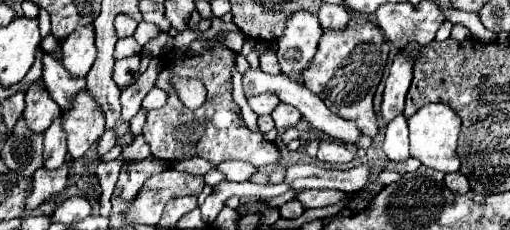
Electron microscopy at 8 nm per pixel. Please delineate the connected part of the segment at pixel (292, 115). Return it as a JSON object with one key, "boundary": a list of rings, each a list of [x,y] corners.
{"boundary":[[[280,103],[276,107],[276,111],[272,111],[272,119],[274,119],[278,129],[288,129],[288,127],[294,127],[302,119],[302,115],[300,115],[300,111],[296,107]]]}

